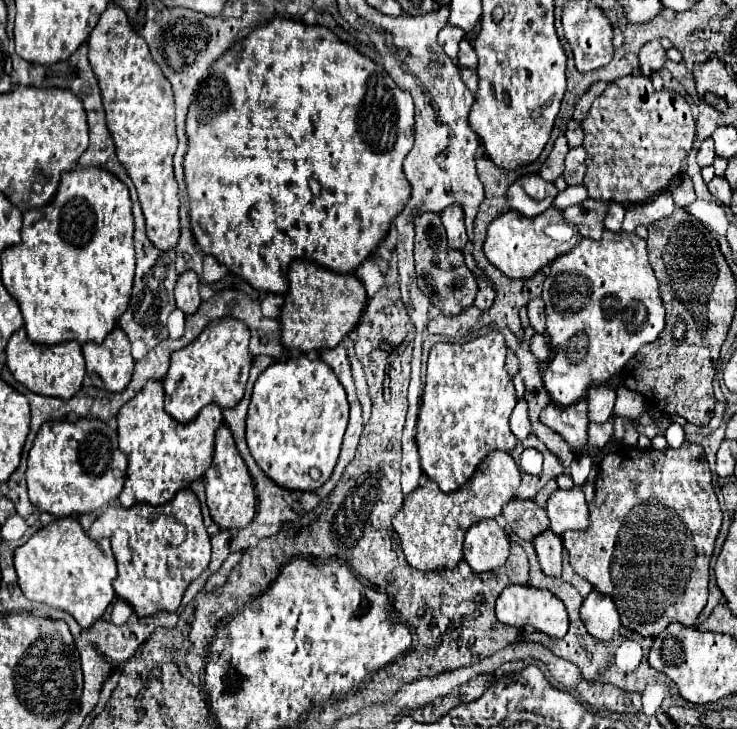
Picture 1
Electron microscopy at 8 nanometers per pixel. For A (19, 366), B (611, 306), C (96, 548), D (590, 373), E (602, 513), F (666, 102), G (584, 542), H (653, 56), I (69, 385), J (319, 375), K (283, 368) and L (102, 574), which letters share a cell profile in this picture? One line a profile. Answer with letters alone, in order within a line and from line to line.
A I
B D
C L
E G
F
H
J K

